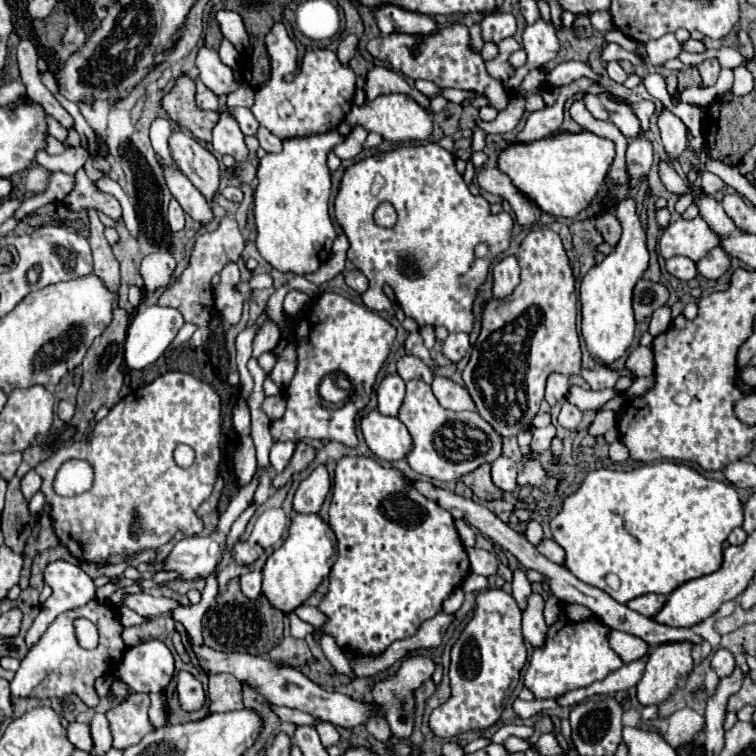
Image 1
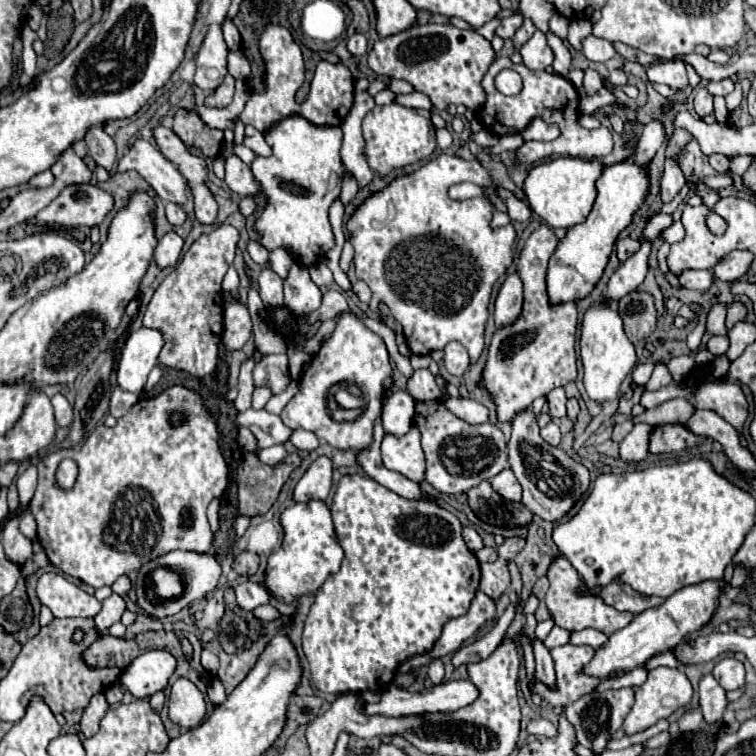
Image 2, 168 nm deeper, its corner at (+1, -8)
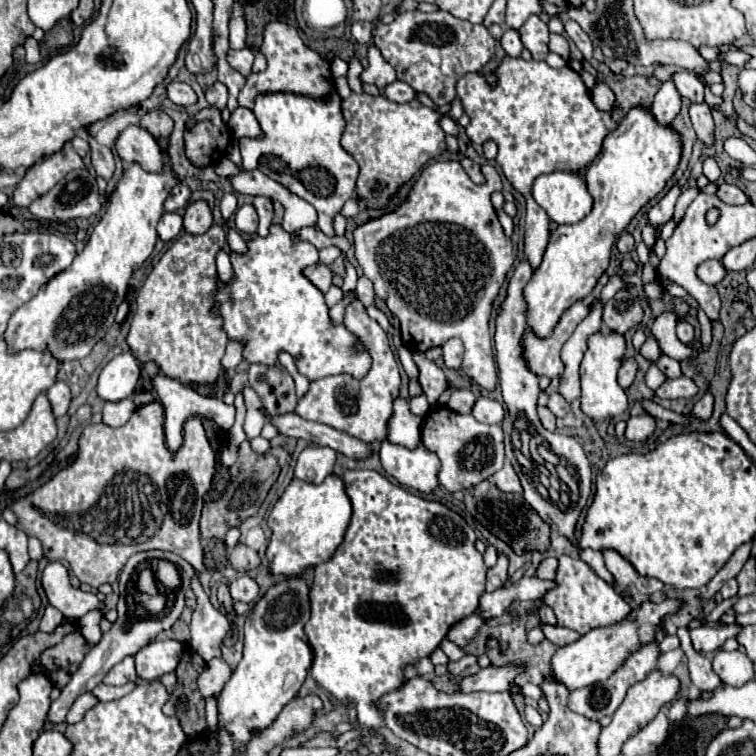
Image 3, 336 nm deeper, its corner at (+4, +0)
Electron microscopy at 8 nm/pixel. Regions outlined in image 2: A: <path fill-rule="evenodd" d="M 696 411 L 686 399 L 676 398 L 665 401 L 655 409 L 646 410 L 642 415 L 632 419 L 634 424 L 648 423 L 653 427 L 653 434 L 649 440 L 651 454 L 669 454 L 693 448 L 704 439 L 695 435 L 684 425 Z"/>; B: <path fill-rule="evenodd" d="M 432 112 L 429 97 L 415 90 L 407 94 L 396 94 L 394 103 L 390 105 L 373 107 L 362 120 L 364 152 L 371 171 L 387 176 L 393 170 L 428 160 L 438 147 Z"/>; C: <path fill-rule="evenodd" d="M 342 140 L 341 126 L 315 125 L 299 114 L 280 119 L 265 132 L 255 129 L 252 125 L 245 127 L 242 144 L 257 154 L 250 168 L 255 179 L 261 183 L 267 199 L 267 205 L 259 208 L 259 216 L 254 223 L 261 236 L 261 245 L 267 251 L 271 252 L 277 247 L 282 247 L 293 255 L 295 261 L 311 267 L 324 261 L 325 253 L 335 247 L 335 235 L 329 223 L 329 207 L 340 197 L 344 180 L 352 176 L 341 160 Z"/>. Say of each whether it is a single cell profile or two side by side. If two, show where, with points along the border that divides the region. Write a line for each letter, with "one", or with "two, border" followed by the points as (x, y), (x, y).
A: two, border (683, 426), (681, 424), (669, 423), (660, 424), (653, 428)
B: two, border (394, 103), (412, 108), (423, 108), (431, 112)
C: two, border (264, 132), (264, 140), (271, 151), (267, 156), (257, 156)

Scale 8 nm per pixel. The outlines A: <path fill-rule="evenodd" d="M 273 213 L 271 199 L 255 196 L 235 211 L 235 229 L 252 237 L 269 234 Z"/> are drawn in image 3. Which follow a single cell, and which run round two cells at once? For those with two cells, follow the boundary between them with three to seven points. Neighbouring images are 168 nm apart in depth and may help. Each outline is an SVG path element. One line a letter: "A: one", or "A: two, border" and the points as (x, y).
A: two, border (250, 201), (258, 217), (255, 235)

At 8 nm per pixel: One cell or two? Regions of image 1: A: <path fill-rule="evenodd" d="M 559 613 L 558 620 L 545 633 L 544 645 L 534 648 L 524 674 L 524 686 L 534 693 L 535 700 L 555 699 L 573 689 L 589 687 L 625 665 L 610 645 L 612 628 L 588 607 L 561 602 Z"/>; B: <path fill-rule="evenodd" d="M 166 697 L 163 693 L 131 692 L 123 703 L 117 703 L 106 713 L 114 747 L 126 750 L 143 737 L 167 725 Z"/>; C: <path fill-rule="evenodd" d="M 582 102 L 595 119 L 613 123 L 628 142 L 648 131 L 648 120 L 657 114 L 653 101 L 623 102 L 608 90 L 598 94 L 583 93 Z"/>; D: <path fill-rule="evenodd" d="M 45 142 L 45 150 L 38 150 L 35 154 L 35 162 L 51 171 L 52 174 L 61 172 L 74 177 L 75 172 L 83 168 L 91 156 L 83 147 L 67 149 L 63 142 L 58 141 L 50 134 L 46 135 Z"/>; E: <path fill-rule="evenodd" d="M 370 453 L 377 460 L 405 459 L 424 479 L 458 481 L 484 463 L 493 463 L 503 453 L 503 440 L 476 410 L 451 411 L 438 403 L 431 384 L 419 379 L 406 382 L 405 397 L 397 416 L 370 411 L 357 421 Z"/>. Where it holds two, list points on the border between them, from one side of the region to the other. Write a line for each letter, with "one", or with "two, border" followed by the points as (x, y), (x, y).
A: one
B: two, border (149, 694), (150, 704), (147, 717), (155, 729)
C: two, border (629, 102), (639, 118), (643, 131)
D: two, border (67, 149), (60, 155), (49, 154), (44, 150)
E: two, border (397, 416), (407, 430), (411, 440), (410, 448), (404, 454), (405, 458)

